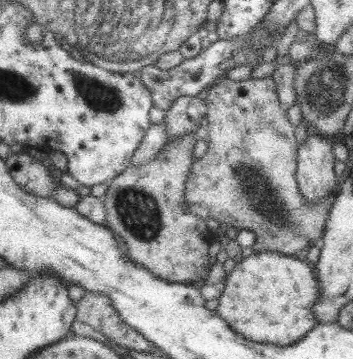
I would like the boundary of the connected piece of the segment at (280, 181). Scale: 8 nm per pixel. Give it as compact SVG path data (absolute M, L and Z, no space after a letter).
M223 77L221 82L204 93L205 105L208 105L209 144L205 155L198 158L198 162L193 165L187 197L189 210L197 217L205 221L215 219L219 224L226 223L238 232L242 229L253 232L256 236L253 245L255 252L275 251L294 256L295 253L313 246L318 239L323 238L325 221L335 201L336 191L315 203L307 203L299 195L294 176L297 144L295 127L279 104L275 86L271 77L249 77L241 81Z

